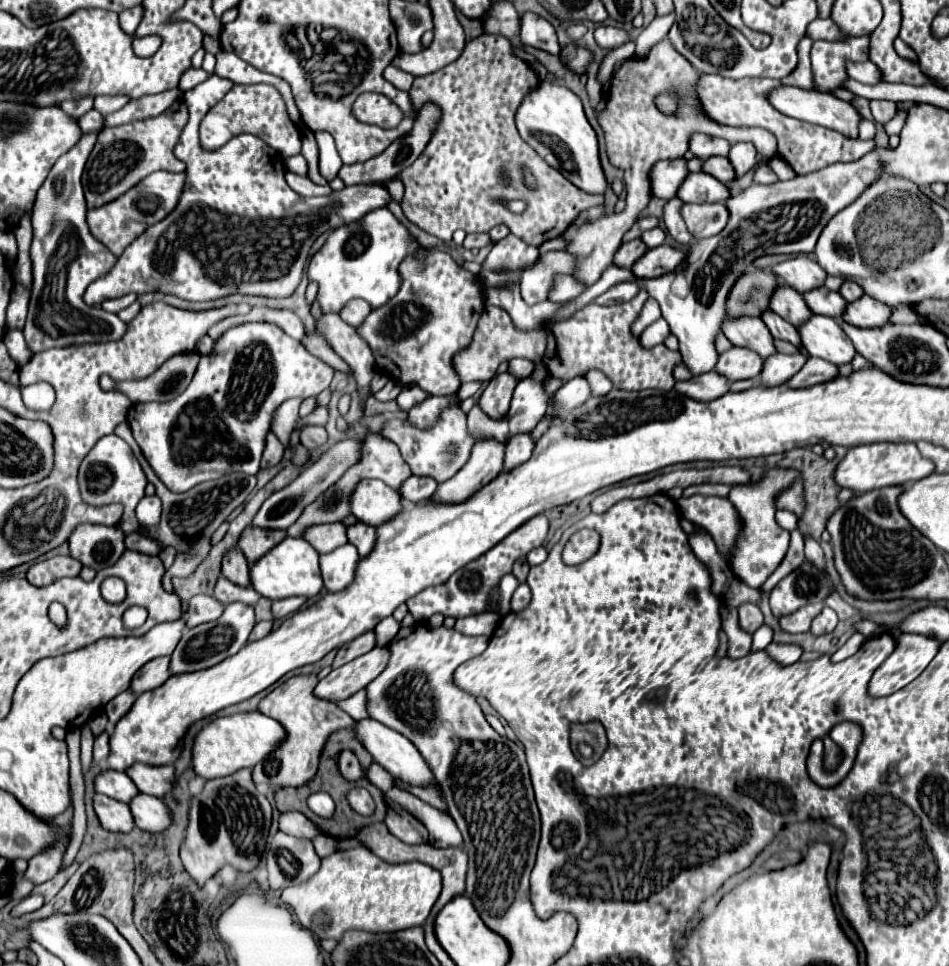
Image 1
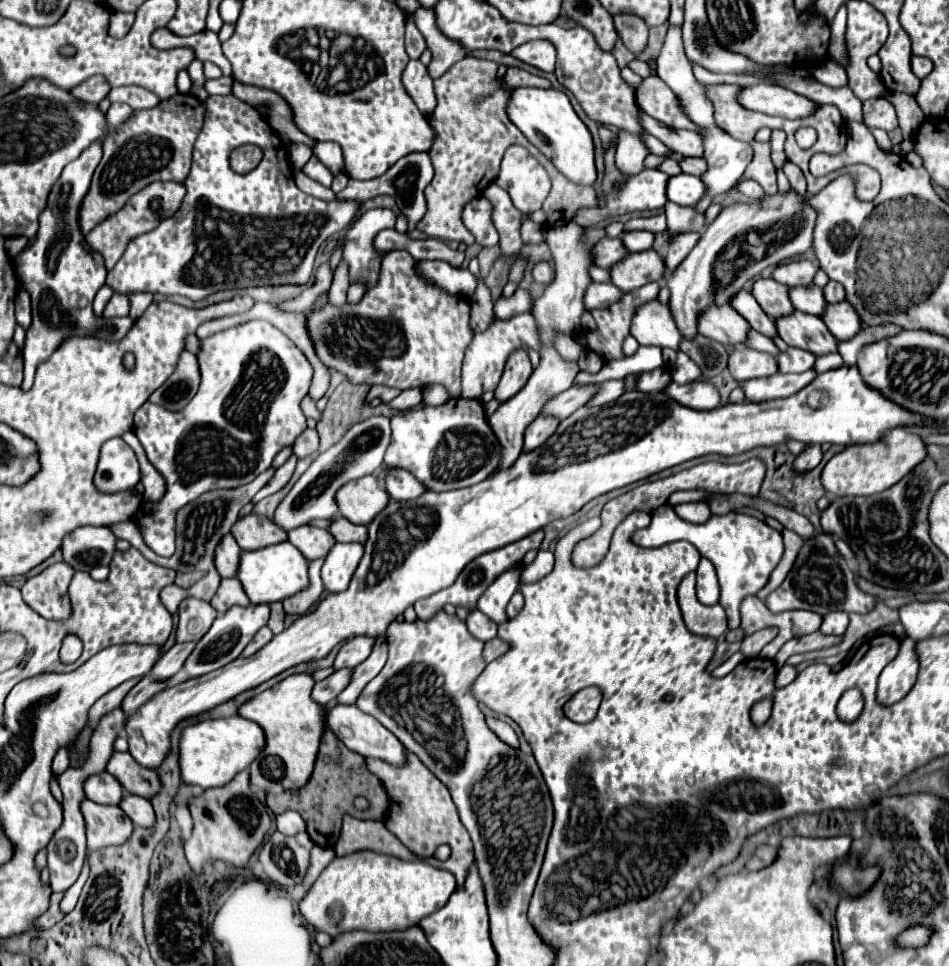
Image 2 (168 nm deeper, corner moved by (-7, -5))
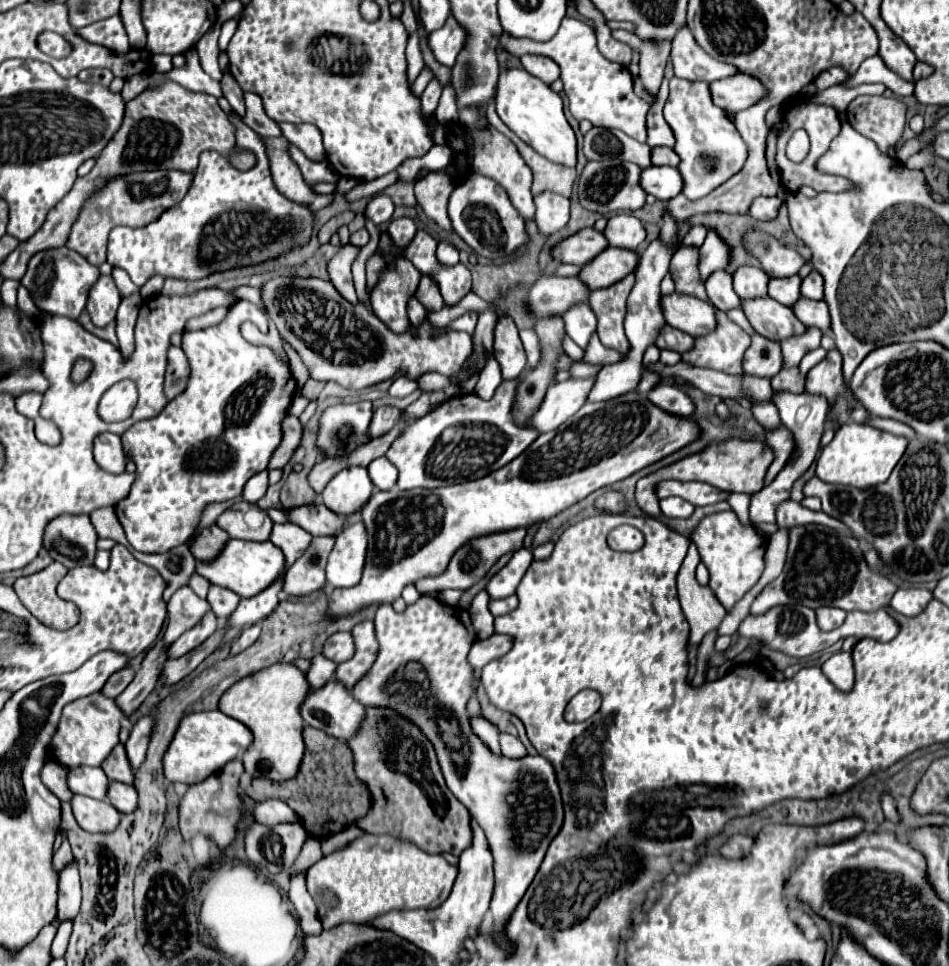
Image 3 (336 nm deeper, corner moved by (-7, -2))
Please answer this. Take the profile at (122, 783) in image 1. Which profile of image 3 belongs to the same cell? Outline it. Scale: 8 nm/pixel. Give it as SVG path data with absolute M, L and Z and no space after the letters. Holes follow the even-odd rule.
M69 768L67 784L73 794L89 796L95 800L105 800L109 778L105 776L101 768Z

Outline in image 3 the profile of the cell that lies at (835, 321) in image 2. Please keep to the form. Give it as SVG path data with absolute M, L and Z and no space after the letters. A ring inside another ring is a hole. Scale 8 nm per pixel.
M803 298L803 300L797 300L797 304L791 310L805 326L815 326L823 332L829 332L829 310L823 300L815 302L815 300Z

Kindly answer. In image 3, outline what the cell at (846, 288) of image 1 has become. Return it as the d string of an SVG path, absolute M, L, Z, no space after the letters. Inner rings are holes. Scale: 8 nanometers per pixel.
M813 270L809 276L803 278L801 296L809 300L823 300L823 278L817 270Z

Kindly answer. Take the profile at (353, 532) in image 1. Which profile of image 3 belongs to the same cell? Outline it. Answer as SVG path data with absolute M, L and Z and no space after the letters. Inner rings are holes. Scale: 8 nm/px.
M305 504L297 508L285 510L287 520L295 526L301 526L313 536L335 536L343 530L345 520L339 518L335 512L329 512L323 504Z

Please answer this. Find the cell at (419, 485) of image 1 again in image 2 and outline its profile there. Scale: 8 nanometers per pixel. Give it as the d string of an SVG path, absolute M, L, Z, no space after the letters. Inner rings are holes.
M399 469L399 471L389 471L389 477L387 477L387 493L391 499L397 499L397 501L409 501L409 499L417 499L417 495L425 493L427 487L415 477L411 475L409 471L405 469Z

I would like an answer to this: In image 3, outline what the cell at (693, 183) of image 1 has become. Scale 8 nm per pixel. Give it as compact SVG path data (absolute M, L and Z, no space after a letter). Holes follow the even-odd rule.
M669 166L645 168L641 170L641 188L645 188L647 194L667 202L681 192L683 188L681 174L677 172L677 168L669 168Z

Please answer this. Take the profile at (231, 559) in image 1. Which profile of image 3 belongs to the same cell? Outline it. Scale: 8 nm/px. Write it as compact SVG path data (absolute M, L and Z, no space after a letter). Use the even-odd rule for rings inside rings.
M213 524L213 528L203 528L199 534L195 534L193 544L189 544L189 548L193 548L193 556L197 560L213 560L223 550L227 540L227 532Z

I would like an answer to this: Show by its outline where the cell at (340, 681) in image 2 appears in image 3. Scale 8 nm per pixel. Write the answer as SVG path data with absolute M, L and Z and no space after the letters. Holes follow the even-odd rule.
M313 656L311 666L305 672L305 678L309 680L311 688L321 688L335 676L335 668L337 668L337 664L327 660L325 656Z

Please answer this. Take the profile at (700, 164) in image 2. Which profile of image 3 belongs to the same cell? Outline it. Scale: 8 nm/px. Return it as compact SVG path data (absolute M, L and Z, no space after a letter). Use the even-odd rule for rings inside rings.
M651 148L651 156L653 156L653 164L655 166L677 166L679 164L679 156L673 152L673 148Z

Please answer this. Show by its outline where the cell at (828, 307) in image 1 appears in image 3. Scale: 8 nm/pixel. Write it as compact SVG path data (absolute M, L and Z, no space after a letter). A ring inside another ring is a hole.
M789 276L789 278L771 278L769 280L769 298L785 304L785 306L793 306L801 294L801 278L799 276Z

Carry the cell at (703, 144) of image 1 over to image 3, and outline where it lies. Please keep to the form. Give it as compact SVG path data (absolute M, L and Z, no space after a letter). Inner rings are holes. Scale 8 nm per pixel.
M667 65L664 72L662 84L659 89L659 96L657 102L650 107L646 116L647 125L647 144L651 148L657 146L666 146L673 148L675 138L673 138L673 131L665 122L663 115L663 108L669 96L669 80L667 80Z

